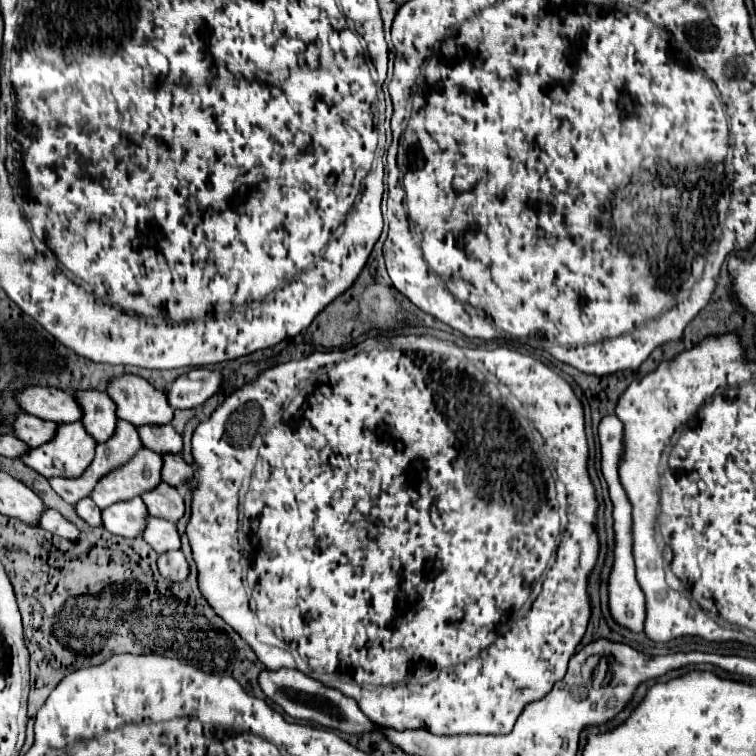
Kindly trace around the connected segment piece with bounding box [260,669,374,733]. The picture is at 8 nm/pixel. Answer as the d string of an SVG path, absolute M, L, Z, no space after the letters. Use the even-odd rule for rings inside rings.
M280 669L280 671L264 671L260 675L260 687L268 699L278 703L290 717L304 719L310 723L324 725L328 729L344 731L344 733L364 733L372 729L372 721L364 717L354 699L346 697L342 691L326 687L318 679L312 679L296 669Z

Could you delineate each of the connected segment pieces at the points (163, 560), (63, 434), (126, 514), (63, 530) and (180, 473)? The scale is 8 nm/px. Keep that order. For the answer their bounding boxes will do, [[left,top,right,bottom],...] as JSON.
[[158,551,190,581],[20,423,98,477],[102,497,148,537],[40,509,80,541],[162,455,194,487]]

